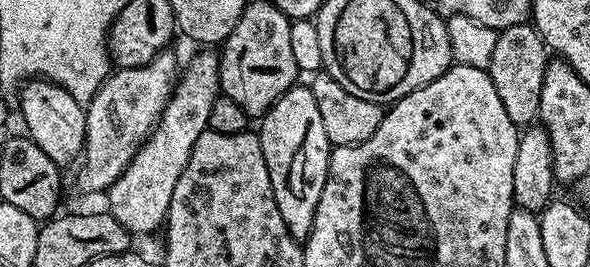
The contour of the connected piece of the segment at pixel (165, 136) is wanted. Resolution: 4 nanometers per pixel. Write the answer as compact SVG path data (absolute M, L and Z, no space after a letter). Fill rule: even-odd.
M199 50L188 64L186 61L158 126L140 146L139 153L133 157L121 178L117 178L105 193L106 207L111 216L136 237L164 227L177 178L181 178L181 170L185 170L185 162L189 162L189 154L193 154L197 138L208 131L209 110L213 110L213 102L221 94L219 56L211 52L214 51Z

